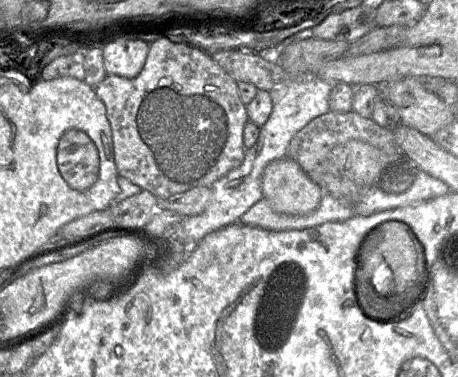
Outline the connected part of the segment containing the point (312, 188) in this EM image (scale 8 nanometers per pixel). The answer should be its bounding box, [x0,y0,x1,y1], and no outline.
[262,157,323,216]

